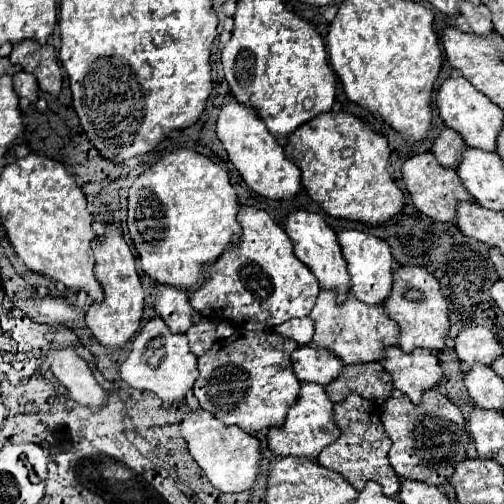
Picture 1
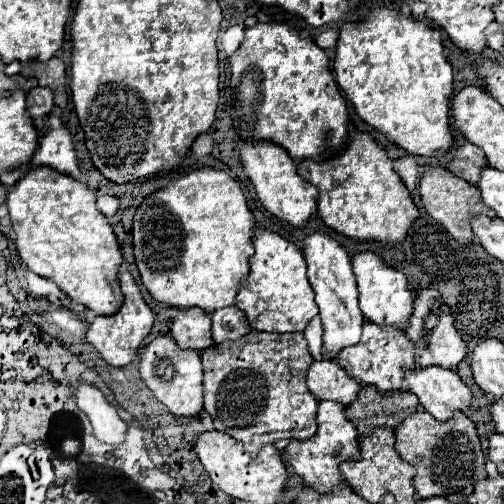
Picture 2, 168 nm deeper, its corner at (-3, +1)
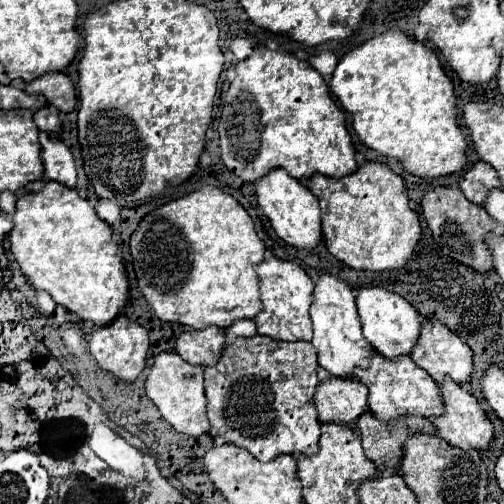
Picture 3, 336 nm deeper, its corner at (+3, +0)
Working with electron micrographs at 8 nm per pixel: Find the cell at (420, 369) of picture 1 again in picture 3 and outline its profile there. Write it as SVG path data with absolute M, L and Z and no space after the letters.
M445 377L443 383L439 383L439 389L441 389L441 399L443 399L443 413L431 419L431 423L437 427L437 435L445 439L447 443L463 447L463 449L471 449L471 447L479 451L489 449L489 445L493 443L493 425L491 421L487 421L485 411L481 409L477 399L461 385L455 385L453 379L449 377Z

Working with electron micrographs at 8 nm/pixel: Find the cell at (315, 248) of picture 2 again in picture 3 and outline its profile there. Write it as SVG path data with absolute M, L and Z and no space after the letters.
M321 271L313 291L313 305L309 309L313 319L313 347L317 349L317 359L323 369L331 375L353 377L353 367L367 367L369 357L373 355L371 343L363 337L361 321L355 309L355 295L349 283L331 275L329 271Z

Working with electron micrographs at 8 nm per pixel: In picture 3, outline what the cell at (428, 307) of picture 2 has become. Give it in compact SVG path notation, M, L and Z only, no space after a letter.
M425 317L425 321L421 325L419 341L415 343L415 347L411 351L411 359L415 365L425 369L437 383L441 383L445 375L449 375L457 383L465 383L465 381L469 381L471 369L473 369L473 357L471 357L469 345L463 343L453 331L449 331L449 327L445 323L441 323L435 317Z

